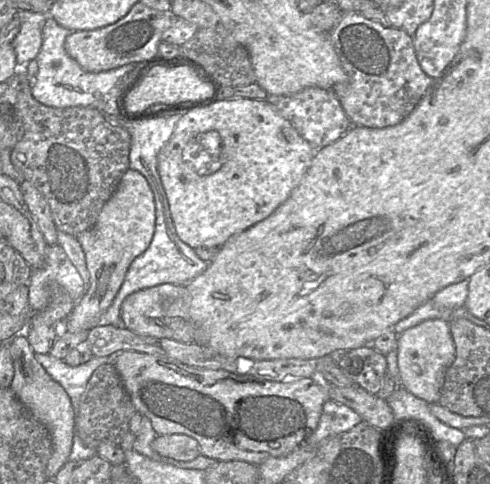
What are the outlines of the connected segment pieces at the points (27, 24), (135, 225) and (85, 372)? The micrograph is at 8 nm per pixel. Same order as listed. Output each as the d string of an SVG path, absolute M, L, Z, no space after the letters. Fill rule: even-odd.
M18 10L16 17L20 19L20 31L11 42L18 65L18 73L14 77L25 78L27 65L36 59L42 46L42 31L48 14L36 13L27 10Z
M128 169L113 195L101 209L95 224L78 234L89 271L89 286L77 301L60 330L79 332L96 327L101 315L117 295L133 260L149 247L156 221L154 195L147 179L137 170Z
M35 353L35 358L48 374L67 392L71 399L76 418L81 396L86 390L93 372L102 364L115 365L118 354L114 353L103 357L93 356L88 362L75 367L68 365L64 360L53 357L50 353Z

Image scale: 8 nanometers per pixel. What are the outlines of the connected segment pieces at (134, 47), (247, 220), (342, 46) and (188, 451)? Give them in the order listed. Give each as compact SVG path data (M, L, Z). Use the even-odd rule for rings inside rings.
M137 2L116 23L94 30L70 32L65 40L65 50L87 72L107 71L130 63L140 63L156 54L163 32L177 18L169 11L158 11Z
M218 97L208 105L188 110L158 154L158 171L177 236L193 249L221 247L233 235L265 220L301 183L315 151L268 99Z
M343 12L330 36L347 74L347 81L332 90L352 125L385 128L401 123L432 83L418 63L413 37L401 29L382 25L358 12Z
M185 434L158 435L151 446L160 456L181 462L192 461L201 455L199 443Z

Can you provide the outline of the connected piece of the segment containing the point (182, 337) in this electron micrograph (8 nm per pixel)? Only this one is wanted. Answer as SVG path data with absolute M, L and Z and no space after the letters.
M165 283L139 290L127 296L121 305L121 325L136 334L167 338L185 344L200 344L202 330L190 315L191 294L185 285Z

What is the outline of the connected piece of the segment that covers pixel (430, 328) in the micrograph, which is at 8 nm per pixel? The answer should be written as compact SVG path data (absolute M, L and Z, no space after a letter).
M439 318L428 319L398 335L400 384L427 403L438 403L445 374L455 359L455 345L449 323Z

